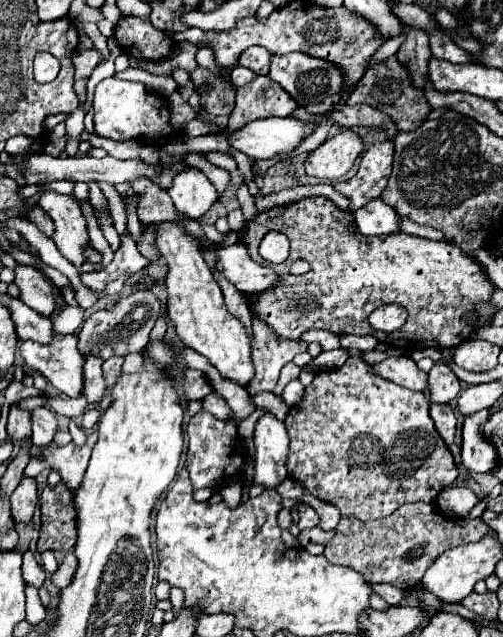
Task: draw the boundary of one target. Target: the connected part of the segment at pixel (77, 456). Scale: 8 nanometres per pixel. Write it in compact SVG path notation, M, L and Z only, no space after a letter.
M91 433L83 447L67 445L61 449L43 449L41 455L45 459L31 459L23 475L37 477L43 469L57 469L61 473L61 479L71 487L71 491L75 491L75 487L79 487L79 483L85 475L85 469L89 465L89 457L91 457L91 449L95 443L97 443L97 433Z

